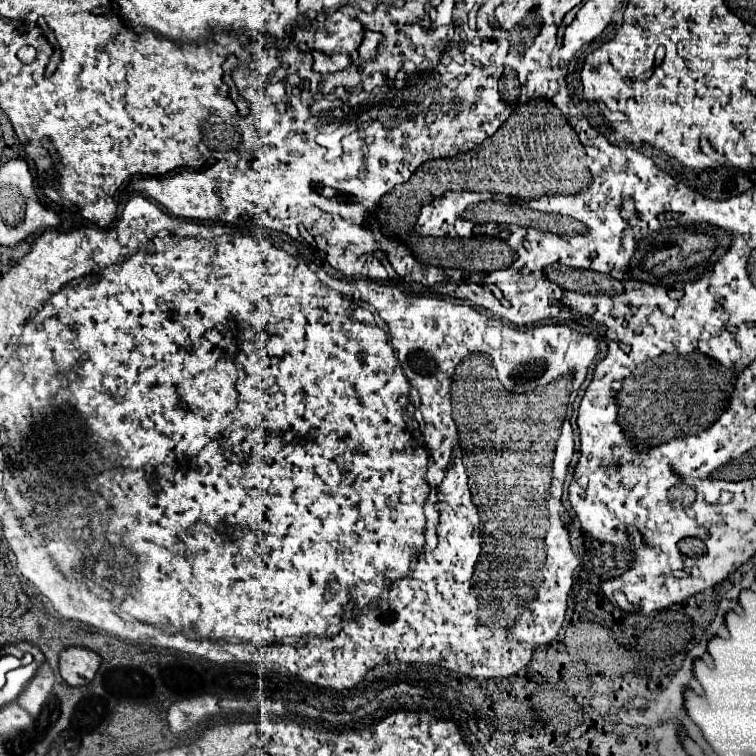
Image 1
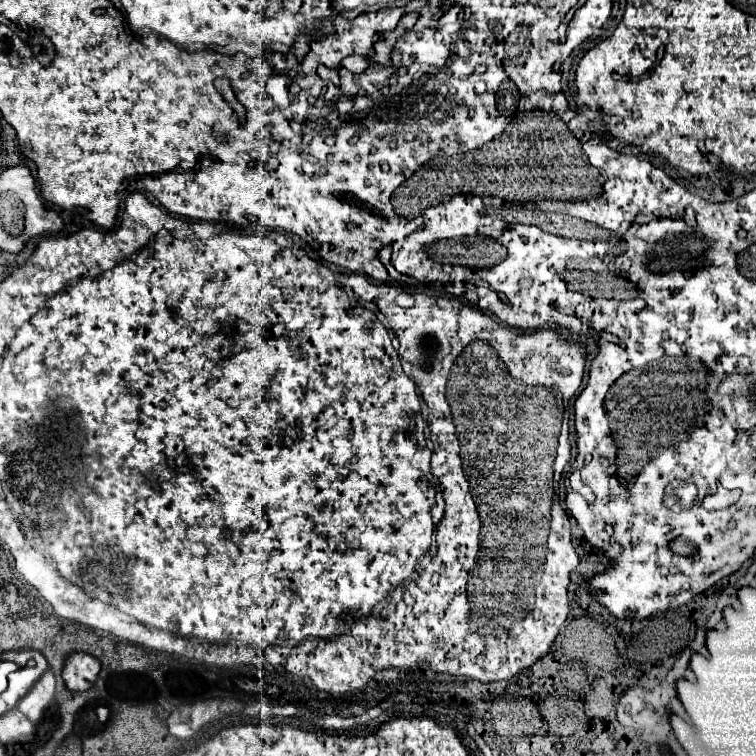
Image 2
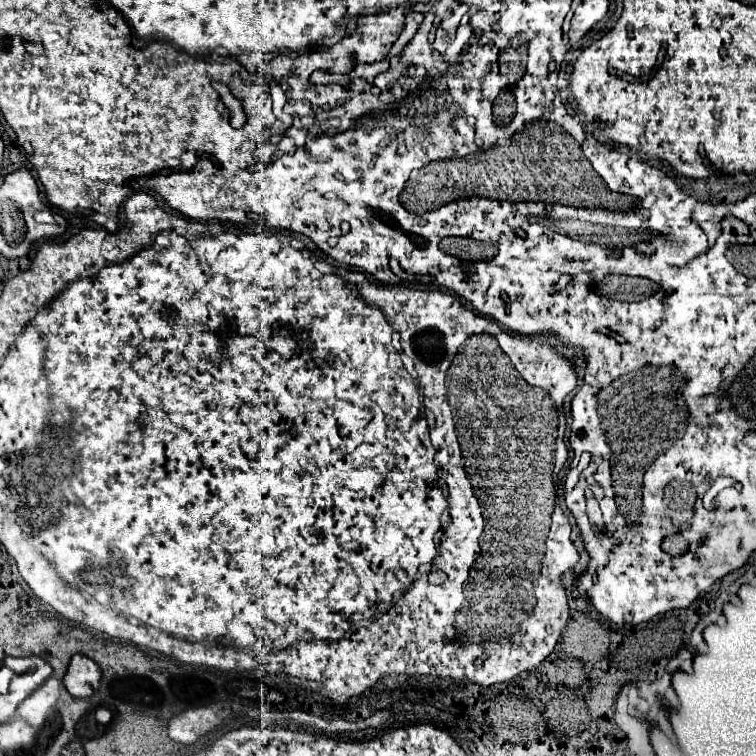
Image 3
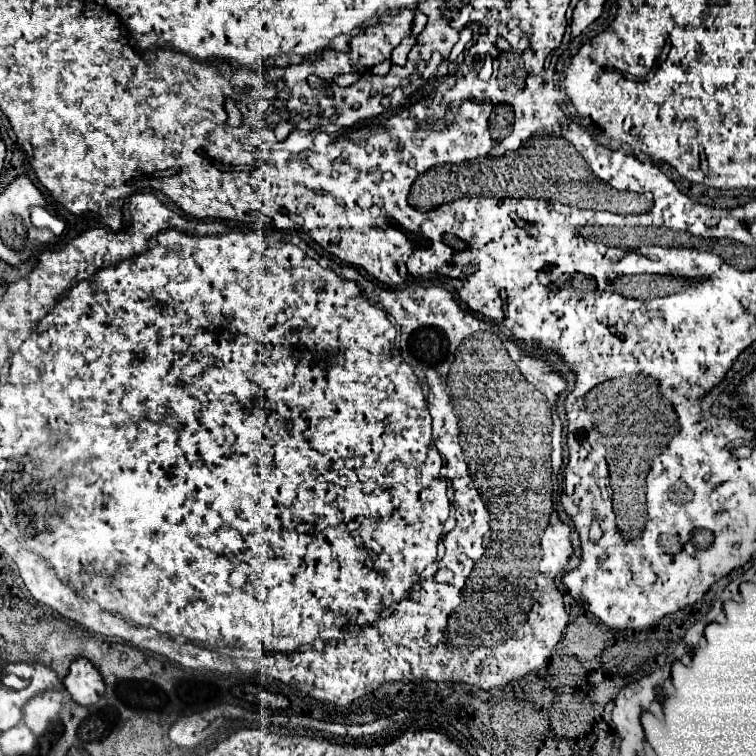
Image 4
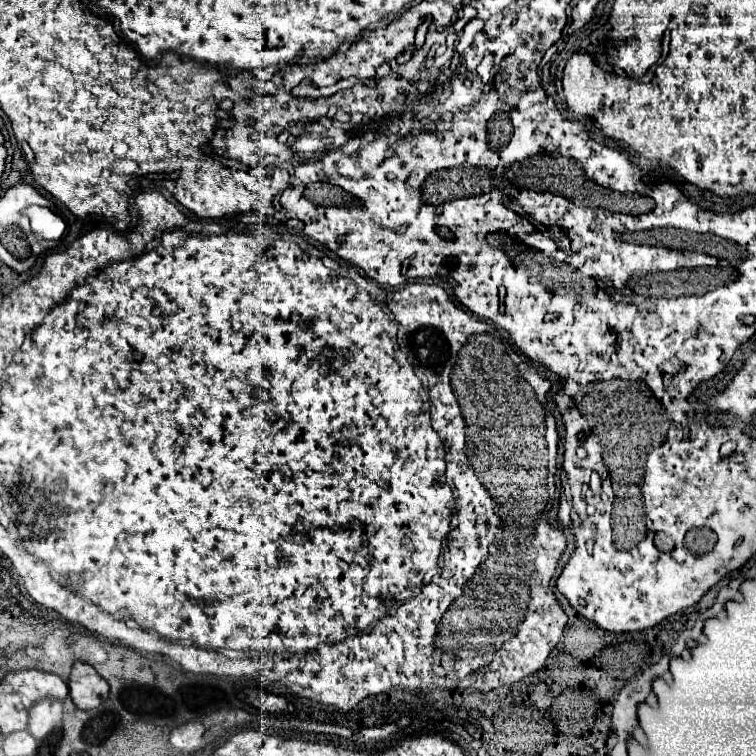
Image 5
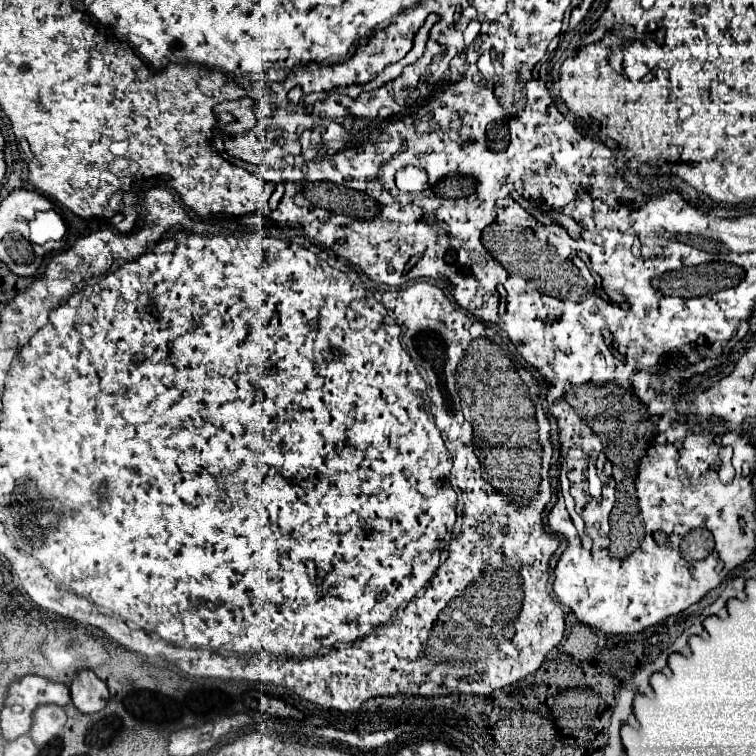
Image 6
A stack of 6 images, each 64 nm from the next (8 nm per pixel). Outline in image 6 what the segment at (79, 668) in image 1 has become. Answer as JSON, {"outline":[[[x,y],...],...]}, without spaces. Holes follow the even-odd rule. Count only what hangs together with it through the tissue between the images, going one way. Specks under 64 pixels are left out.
{"outline":[[[80,670],[70,684],[70,696],[74,706],[82,714],[96,714],[104,710],[108,704],[108,688],[106,684],[90,670]]]}

